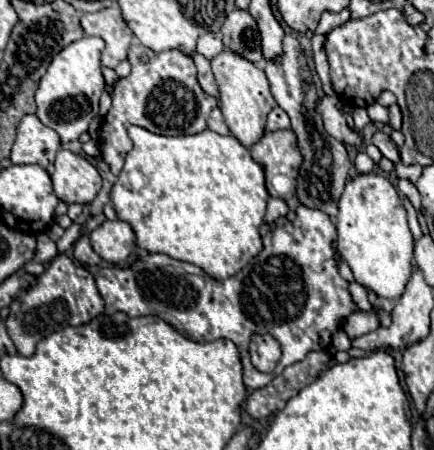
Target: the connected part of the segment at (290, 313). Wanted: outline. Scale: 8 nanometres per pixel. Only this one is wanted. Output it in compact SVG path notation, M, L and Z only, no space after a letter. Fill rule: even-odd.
M298 205L296 219L282 227L274 227L272 233L264 237L264 249L236 275L216 281L212 277L198 275L198 269L194 269L188 263L180 263L170 259L168 255L146 255L138 257L128 267L102 267L96 269L96 285L106 301L106 313L112 315L114 311L124 311L130 317L142 317L150 313L162 317L166 323L170 323L174 329L178 329L182 335L186 335L192 341L214 341L214 339L232 339L232 343L240 351L240 359L244 365L244 385L248 389L260 389L266 387L276 375L280 375L288 365L294 365L302 361L310 351L328 349L332 341L332 333L342 329L344 319L358 311L358 305L352 301L352 295L348 291L348 281L340 277L338 273L338 257L334 251L336 241L336 227L330 221L330 217L322 211L312 211L304 205ZM254 333L270 333L278 339L282 347L282 359L276 365L276 371L266 375L252 367L250 355L248 355L248 343Z

